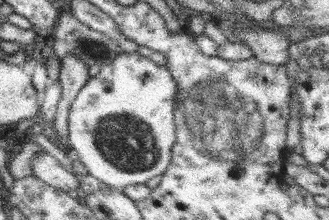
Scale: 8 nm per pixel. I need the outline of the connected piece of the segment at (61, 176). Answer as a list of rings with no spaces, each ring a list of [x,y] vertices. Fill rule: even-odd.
[[[37,152],[35,158],[31,160],[31,167],[33,167],[32,175],[38,177],[47,185],[66,192],[77,190],[81,193],[75,174],[67,171],[56,157],[47,152]]]

